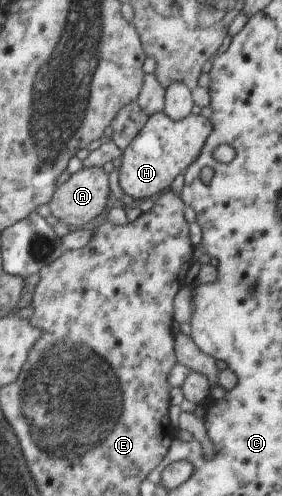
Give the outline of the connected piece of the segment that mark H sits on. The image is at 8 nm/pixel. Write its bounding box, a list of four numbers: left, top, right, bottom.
[119,111,211,199]

